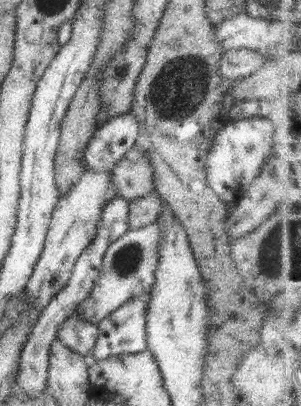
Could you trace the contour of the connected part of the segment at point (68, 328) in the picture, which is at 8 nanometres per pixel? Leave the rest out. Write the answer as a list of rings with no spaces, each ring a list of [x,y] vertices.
[[[75,312],[60,324],[57,339],[73,352],[90,360],[98,334],[99,329],[95,323],[80,319],[80,316]]]

